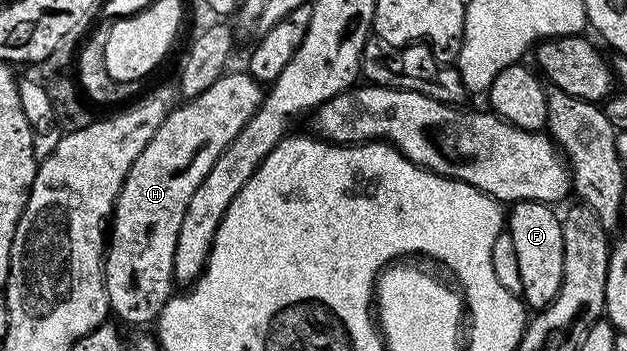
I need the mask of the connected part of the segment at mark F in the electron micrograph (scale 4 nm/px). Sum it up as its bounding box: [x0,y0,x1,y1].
[505,201,565,311]

